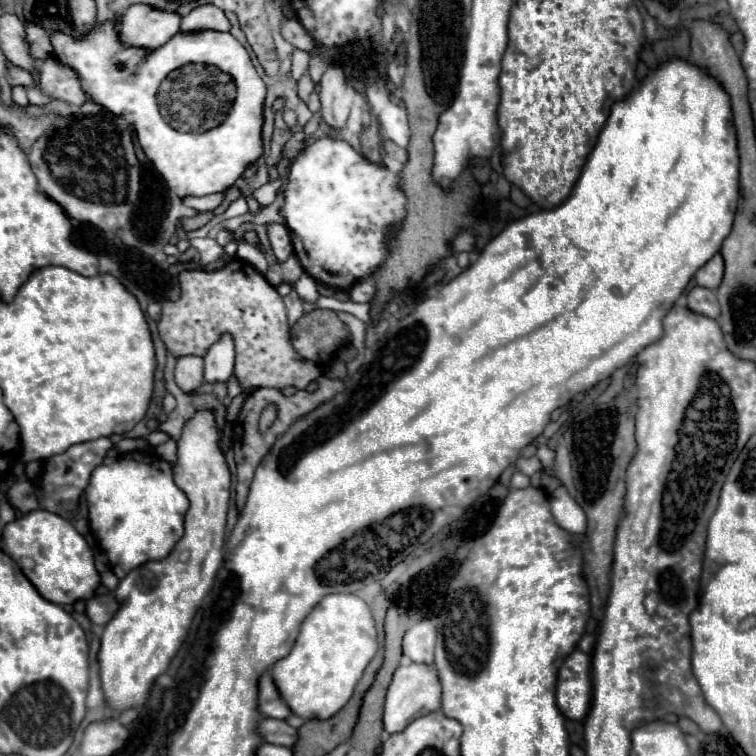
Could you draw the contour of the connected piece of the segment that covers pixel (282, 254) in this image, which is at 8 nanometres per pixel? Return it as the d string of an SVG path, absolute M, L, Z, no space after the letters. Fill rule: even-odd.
M271 224L269 226L269 240L271 240L273 252L279 258L279 262L285 262L289 258L291 250L293 250L293 244L291 244L291 236L289 236L287 226Z

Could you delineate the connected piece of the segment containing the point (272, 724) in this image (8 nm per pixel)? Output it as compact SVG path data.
M273 718L261 720L259 734L263 736L265 742L281 744L281 746L293 746L299 740L297 728L291 728L285 720L273 720Z

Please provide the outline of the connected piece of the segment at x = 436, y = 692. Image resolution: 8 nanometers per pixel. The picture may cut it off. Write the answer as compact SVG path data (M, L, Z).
M419 664L419 666L399 666L393 674L393 682L387 690L387 700L385 700L385 730L387 732L399 732L405 730L407 724L417 720L419 716L431 714L441 708L441 682L433 666L429 664Z

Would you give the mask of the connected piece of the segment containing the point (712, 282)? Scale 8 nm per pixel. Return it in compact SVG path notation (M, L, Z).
M715 254L697 274L695 274L695 282L699 286L705 286L709 290L715 290L717 284L721 282L723 276L723 258L721 254Z

